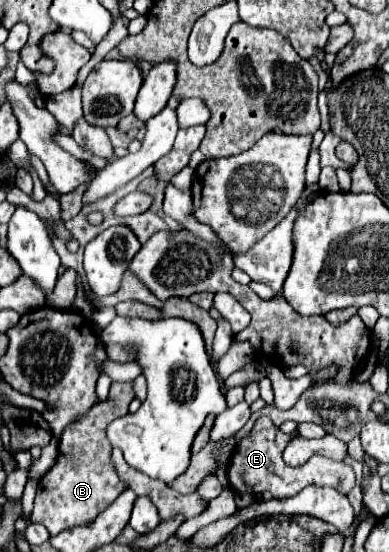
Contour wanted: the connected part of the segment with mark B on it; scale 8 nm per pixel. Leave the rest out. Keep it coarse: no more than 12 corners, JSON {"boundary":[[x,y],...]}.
{"boundary":[[112,383],[60,439],[32,523],[56,535],[96,519],[126,489],[106,427],[128,413]]}

